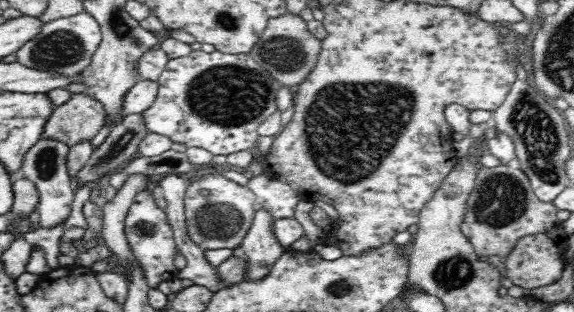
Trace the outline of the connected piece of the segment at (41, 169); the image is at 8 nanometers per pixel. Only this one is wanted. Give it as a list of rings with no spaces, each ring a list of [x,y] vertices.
[[[41,138],[25,155],[21,171],[27,179],[33,181],[39,192],[40,202],[38,203],[38,213],[40,216],[40,227],[49,229],[67,220],[71,215],[71,203],[76,186],[73,184],[69,172],[67,172],[67,155],[70,147],[63,142]]]

